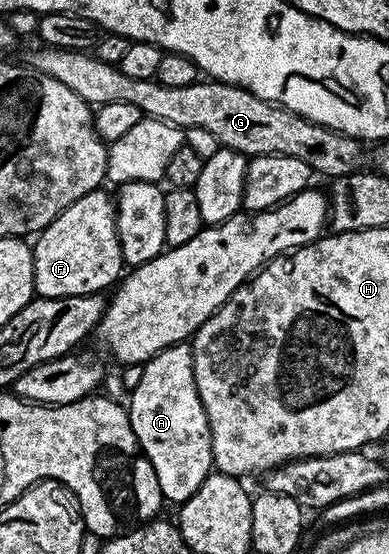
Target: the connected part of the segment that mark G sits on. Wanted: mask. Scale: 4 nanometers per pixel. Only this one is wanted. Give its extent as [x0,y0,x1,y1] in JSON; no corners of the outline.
[27,48,366,179]

